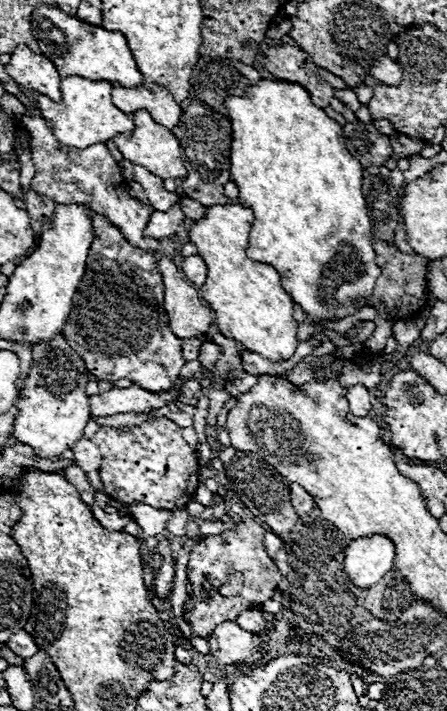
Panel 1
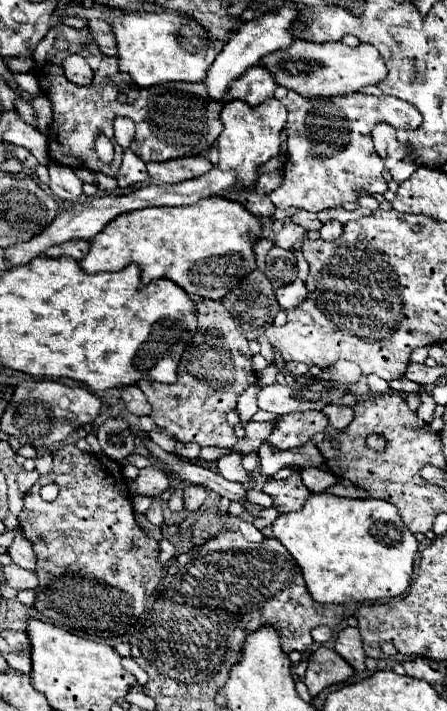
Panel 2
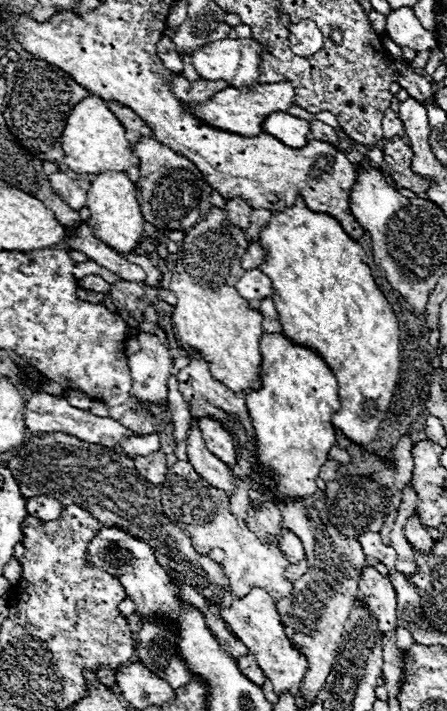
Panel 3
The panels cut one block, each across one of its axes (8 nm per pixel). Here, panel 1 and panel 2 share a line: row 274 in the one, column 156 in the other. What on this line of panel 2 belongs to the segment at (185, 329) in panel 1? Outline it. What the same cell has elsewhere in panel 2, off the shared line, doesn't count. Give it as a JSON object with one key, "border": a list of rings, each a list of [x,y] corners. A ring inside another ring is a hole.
{"border":[[[192,156],[192,158],[178,158],[166,162],[150,162],[146,164],[148,176],[160,184],[178,184],[184,180],[198,178],[212,168],[208,158]]]}

